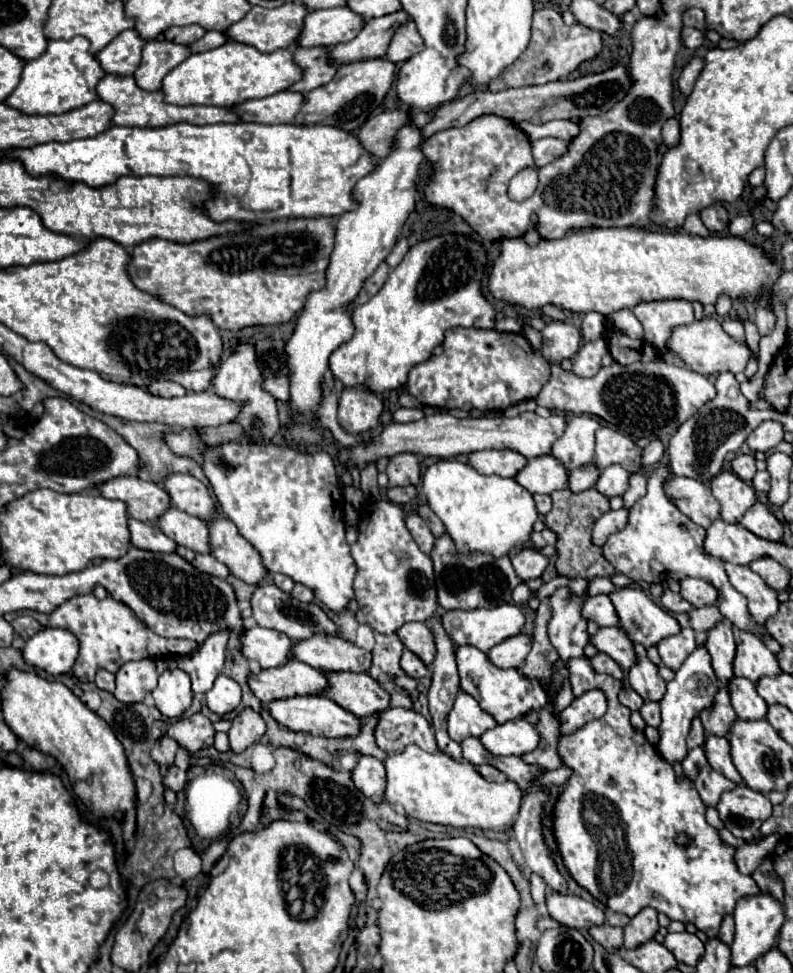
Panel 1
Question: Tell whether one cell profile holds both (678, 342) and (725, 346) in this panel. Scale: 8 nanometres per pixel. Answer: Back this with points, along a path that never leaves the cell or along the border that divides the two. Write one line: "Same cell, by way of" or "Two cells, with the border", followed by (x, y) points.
Same cell, by way of (701, 342)

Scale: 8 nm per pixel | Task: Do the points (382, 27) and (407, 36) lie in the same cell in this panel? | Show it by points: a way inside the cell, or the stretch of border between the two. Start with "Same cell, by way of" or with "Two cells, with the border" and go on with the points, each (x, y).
Two cells, with the border (385, 57), (390, 42), (392, 41), (393, 33), (396, 33), (397, 29), (401, 28), (401, 25), (406, 25), (408, 24), (408, 22), (413, 22)

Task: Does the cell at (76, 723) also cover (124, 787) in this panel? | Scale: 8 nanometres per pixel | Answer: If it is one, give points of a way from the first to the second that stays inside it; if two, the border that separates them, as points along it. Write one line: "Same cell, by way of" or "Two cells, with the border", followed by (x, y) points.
Same cell, by way of (98, 755)

